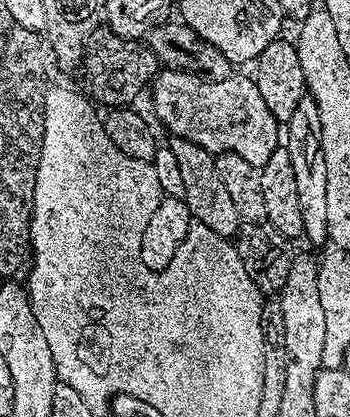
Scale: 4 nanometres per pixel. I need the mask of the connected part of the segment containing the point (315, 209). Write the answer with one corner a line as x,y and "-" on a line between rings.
308,92
295,104
291,116
283,123
283,149
289,153
289,163
295,176
295,196
299,200
299,212
303,212
304,237
313,242
325,242
329,237
327,228
327,170
321,155
321,121
315,100

